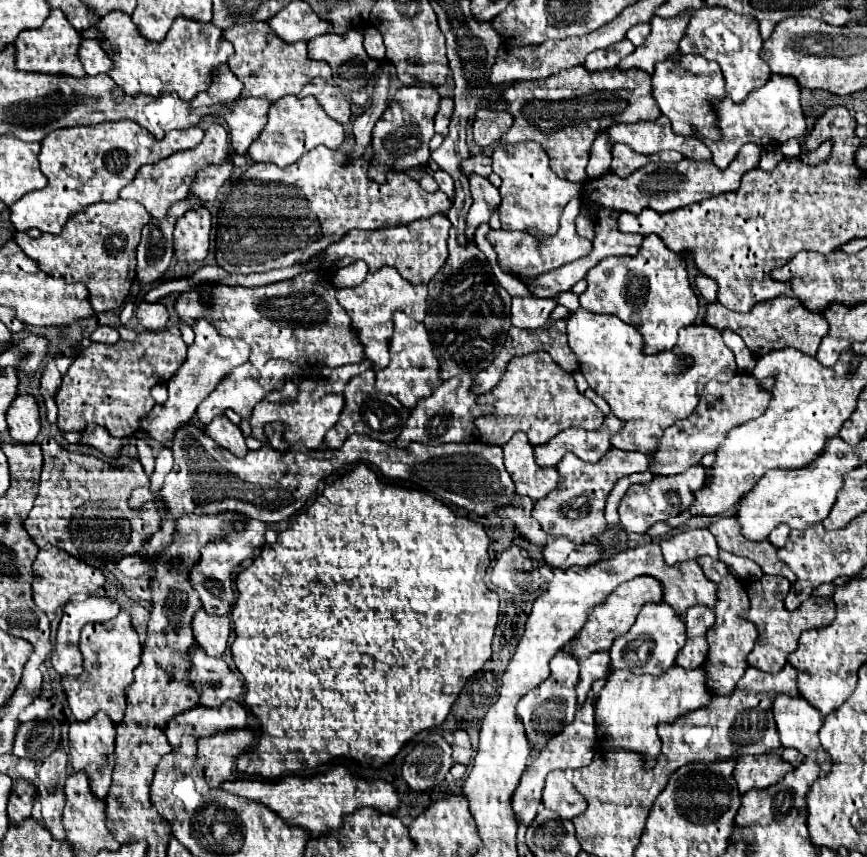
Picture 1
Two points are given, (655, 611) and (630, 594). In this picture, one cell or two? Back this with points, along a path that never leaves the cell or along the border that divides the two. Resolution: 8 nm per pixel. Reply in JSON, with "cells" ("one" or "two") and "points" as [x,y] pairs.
{"cells":"two","points":[[608,651],[615,638],[629,631],[629,628],[635,623],[641,608],[647,602],[662,601]]}

